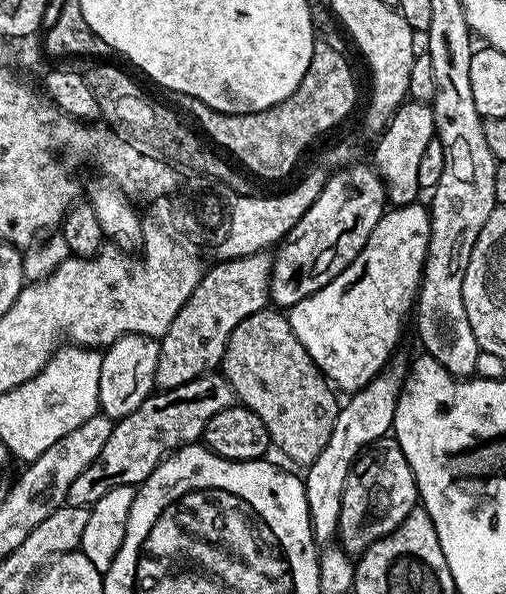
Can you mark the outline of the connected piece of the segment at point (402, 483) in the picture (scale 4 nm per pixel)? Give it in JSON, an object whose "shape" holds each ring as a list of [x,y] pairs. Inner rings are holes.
{"shape":[[[394,437],[378,438],[371,446],[365,447],[351,465],[349,476],[345,480],[345,488],[341,496],[341,516],[339,517],[338,541],[344,550],[352,556],[358,556],[370,548],[374,542],[389,536],[410,516],[419,502],[419,489],[415,483],[413,472],[409,468],[409,460],[405,460],[405,452],[395,443]]]}

